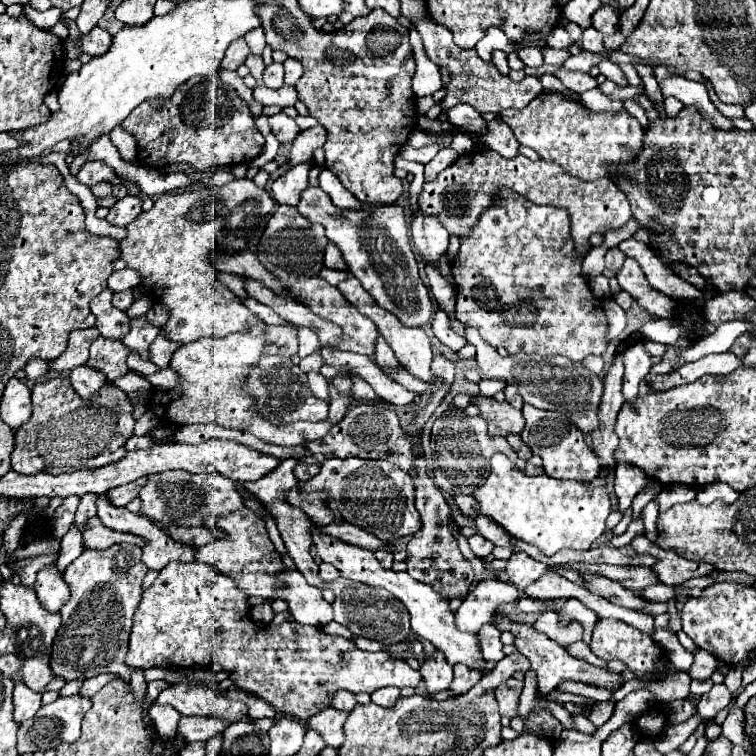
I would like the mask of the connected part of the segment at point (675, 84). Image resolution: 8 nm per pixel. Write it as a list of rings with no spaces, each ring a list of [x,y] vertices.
[[[655,68],[655,76],[657,76],[657,82],[661,84],[663,96],[673,96],[673,98],[681,100],[685,106],[697,108],[699,114],[707,122],[711,122],[717,130],[731,132],[733,118],[727,118],[717,110],[717,106],[709,100],[707,88],[701,82],[693,82],[693,80],[687,80],[681,76],[671,76],[663,68]]]

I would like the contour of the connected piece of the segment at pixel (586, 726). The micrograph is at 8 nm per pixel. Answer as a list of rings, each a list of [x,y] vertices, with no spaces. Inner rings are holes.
[[[582,715],[573,716],[573,724],[574,728],[582,733],[585,734],[594,734],[597,730],[597,727],[595,727],[587,718],[585,718]]]

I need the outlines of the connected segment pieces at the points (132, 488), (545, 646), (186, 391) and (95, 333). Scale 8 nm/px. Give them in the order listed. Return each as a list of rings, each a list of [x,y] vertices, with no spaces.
[[[139,478],[139,482],[129,482],[127,486],[117,486],[115,490],[109,490],[107,494],[115,506],[125,506],[127,502],[131,502],[139,494],[139,490],[145,484],[147,484],[147,478]]]
[[[493,618],[493,624],[503,632],[503,630],[509,630],[513,636],[515,636],[515,646],[517,650],[529,658],[531,662],[531,668],[537,672],[537,682],[539,682],[539,694],[547,694],[551,692],[553,688],[559,686],[559,682],[563,680],[575,680],[575,682],[585,682],[585,684],[595,684],[595,686],[603,686],[603,688],[609,688],[609,690],[615,690],[621,686],[621,680],[619,680],[619,674],[611,674],[603,668],[597,668],[597,666],[591,666],[583,660],[577,660],[573,656],[569,656],[569,652],[559,646],[557,642],[549,640],[545,634],[533,630],[533,626],[527,626],[527,624],[519,624],[519,622],[511,622],[507,618]]]
[[[251,322],[249,334],[231,334],[223,340],[213,340],[213,338],[199,338],[187,346],[181,346],[173,352],[171,356],[171,368],[181,376],[181,384],[173,390],[153,390],[151,396],[151,408],[161,416],[165,416],[171,424],[175,426],[185,426],[185,424],[219,424],[223,428],[231,430],[241,430],[241,432],[251,432],[259,440],[275,446],[299,446],[317,438],[323,438],[335,424],[325,418],[323,422],[293,422],[293,424],[283,424],[283,426],[273,426],[267,424],[263,418],[255,414],[253,408],[253,398],[241,388],[241,382],[247,378],[249,368],[259,362],[263,356],[263,346],[267,342],[275,342],[283,346],[281,356],[295,356],[297,354],[297,336],[295,336],[295,326],[285,324],[285,326],[269,326],[265,322]]]
[[[87,328],[87,330],[75,330],[69,336],[69,344],[65,348],[65,352],[49,362],[49,370],[51,372],[71,372],[75,366],[85,364],[89,358],[89,346],[99,338],[99,330]]]

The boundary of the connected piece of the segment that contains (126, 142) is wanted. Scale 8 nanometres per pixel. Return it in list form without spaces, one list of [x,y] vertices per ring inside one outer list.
[[[115,126],[109,132],[109,136],[111,136],[111,142],[115,144],[115,148],[119,150],[119,154],[123,156],[123,160],[133,162],[137,150],[135,150],[135,140],[131,138],[131,134],[125,134],[125,130],[121,126]]]

